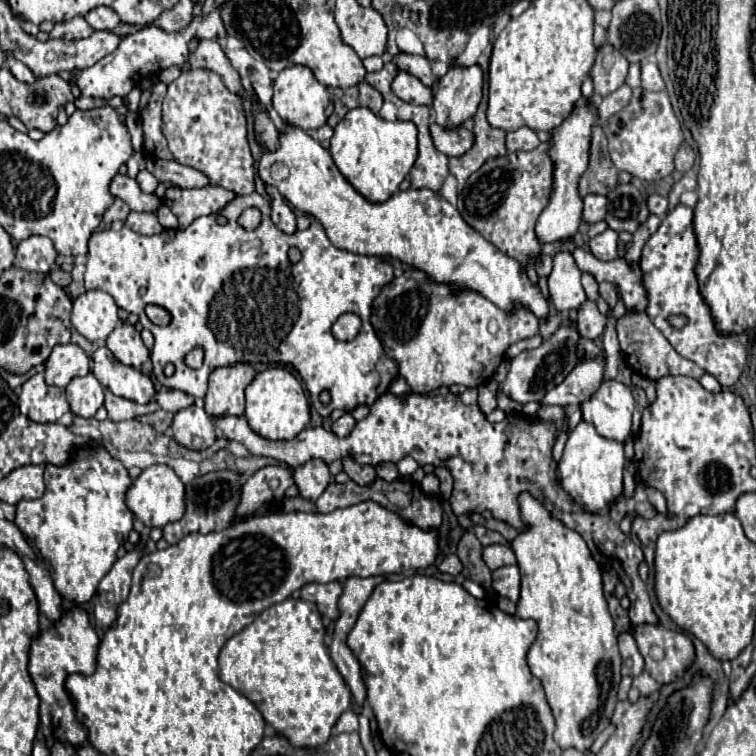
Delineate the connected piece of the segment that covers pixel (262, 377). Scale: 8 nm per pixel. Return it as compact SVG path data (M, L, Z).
M281 367L265 369L245 389L245 397L247 397L245 419L249 421L251 429L265 439L291 441L291 439L295 439L295 435L299 435L299 431L303 431L309 425L311 413L309 413L309 403L307 403L305 391L303 391L301 383L287 369L281 369Z

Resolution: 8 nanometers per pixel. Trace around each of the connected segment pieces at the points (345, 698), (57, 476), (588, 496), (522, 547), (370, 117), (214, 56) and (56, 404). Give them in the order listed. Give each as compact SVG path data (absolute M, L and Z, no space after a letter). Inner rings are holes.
M285 599L283 603L271 605L257 619L233 635L219 653L219 677L233 689L243 693L261 711L263 719L275 727L277 733L285 735L293 747L319 747L331 737L331 729L343 711L351 707L351 693L335 669L329 651L323 643L325 629L321 623L319 609L315 603L303 599Z
M95 445L91 449L81 449L77 457L63 467L47 465L45 485L47 491L41 499L17 503L15 525L39 549L59 595L71 603L83 605L95 595L99 581L109 573L109 569L117 561L121 541L127 539L127 533L133 529L133 513L125 503L131 479L119 459L113 459L101 445Z
M581 421L565 443L563 457L559 461L559 481L563 489L591 513L605 513L609 503L613 503L623 493L623 463L625 451L623 443L601 437L595 427L587 421Z
M529 493L519 495L521 517L527 531L511 543L521 569L521 599L517 603L517 617L535 619L539 625L539 635L527 653L527 663L531 673L541 681L547 703L555 717L555 743L561 749L577 749L585 753L595 737L611 723L611 715L617 705L617 689L621 681L621 657L617 651L617 635L613 629L611 615L607 611L607 601L603 597L601 569L591 557L583 537L567 529L561 521L553 519L543 505L537 503Z
M357 107L335 127L329 151L345 179L367 201L381 203L399 189L417 159L417 127L411 121L385 121L371 109Z
M211 39L199 41L197 51L195 51L195 53L191 55L191 59L189 59L189 67L191 67L191 69L203 67L203 69L207 69L207 71L215 71L215 73L223 79L225 87L227 87L231 93L241 93L241 89L243 89L239 75L235 75L235 69L231 67L227 55L223 53L221 45L219 45L215 39L213 39L213 41L211 41Z
M35 373L21 387L19 409L35 423L55 423L63 413L69 411L65 389L49 387L43 373Z

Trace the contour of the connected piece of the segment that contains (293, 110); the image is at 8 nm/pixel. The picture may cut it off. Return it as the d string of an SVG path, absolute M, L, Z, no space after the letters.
M293 65L283 69L277 79L273 81L273 109L279 113L279 117L303 131L307 129L319 129L327 123L327 107L331 105L331 93L329 89L315 79L309 67Z

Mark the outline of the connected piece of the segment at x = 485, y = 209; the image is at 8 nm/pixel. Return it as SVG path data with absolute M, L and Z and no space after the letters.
M541 143L533 151L515 151L489 159L467 179L459 193L457 209L461 217L503 253L521 261L523 267L529 255L541 251L541 243L535 237L535 221L549 203L553 183L553 163L547 157L547 149L549 143Z

